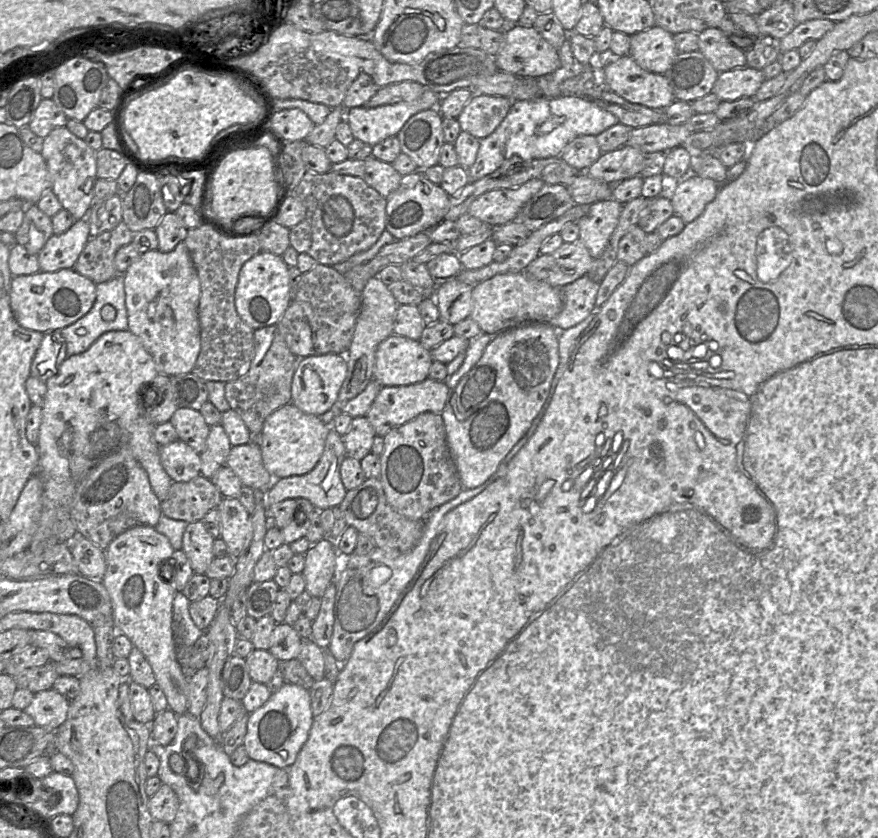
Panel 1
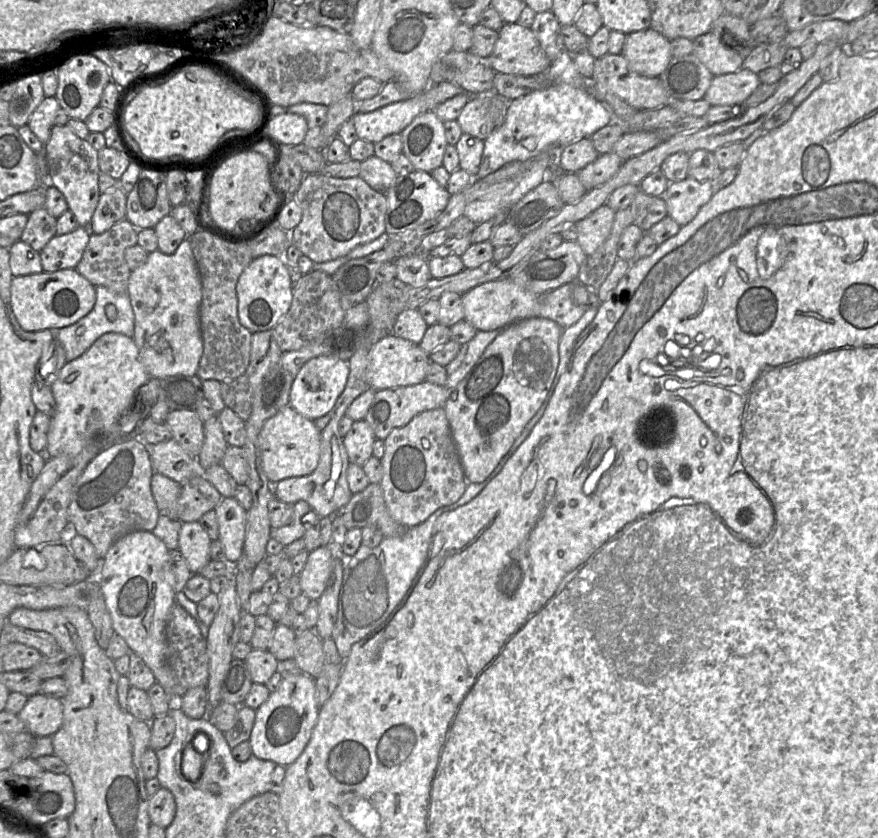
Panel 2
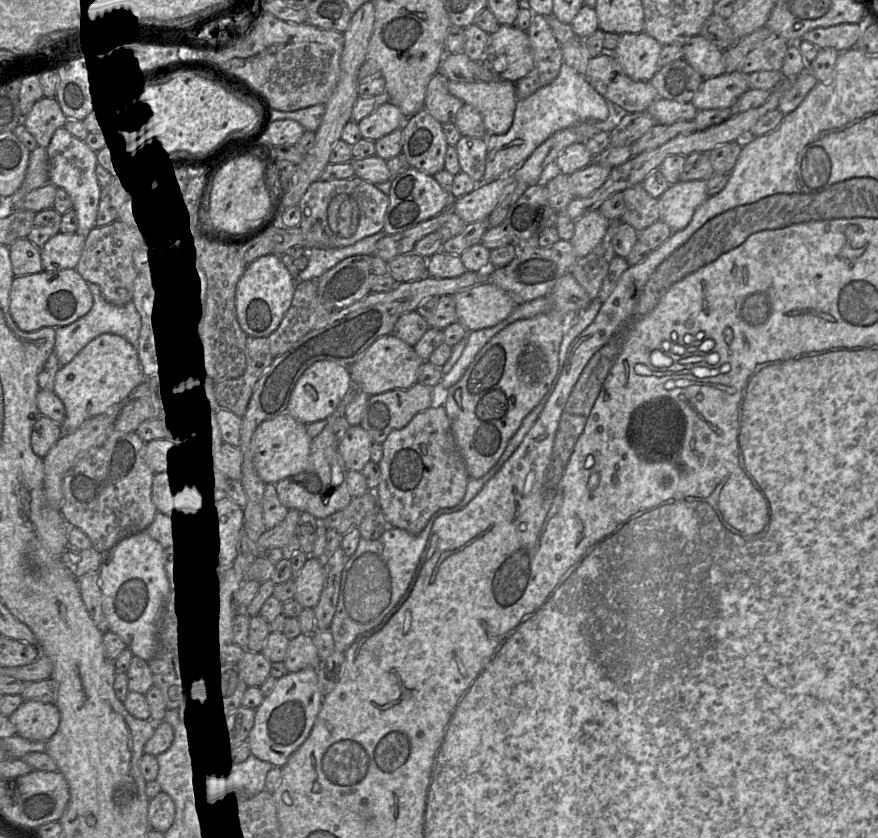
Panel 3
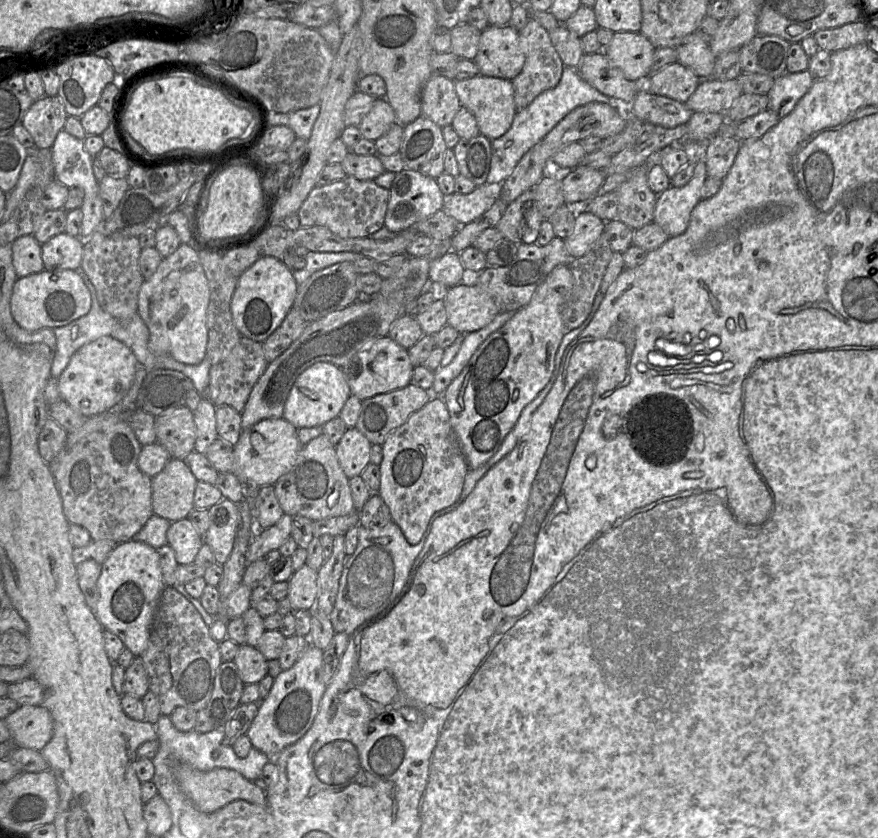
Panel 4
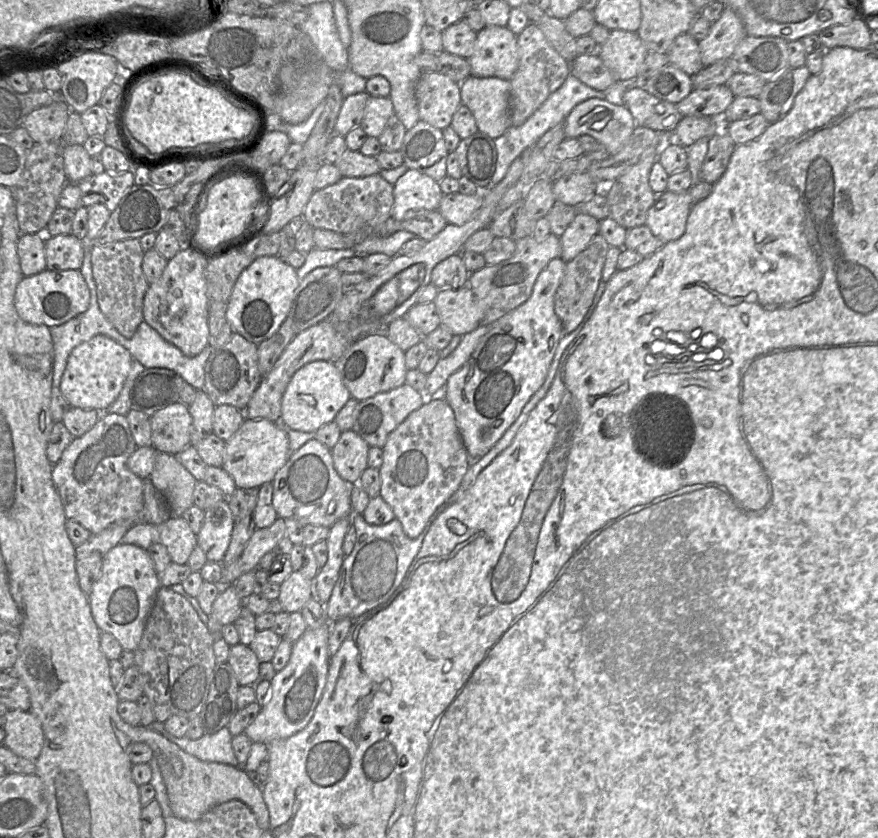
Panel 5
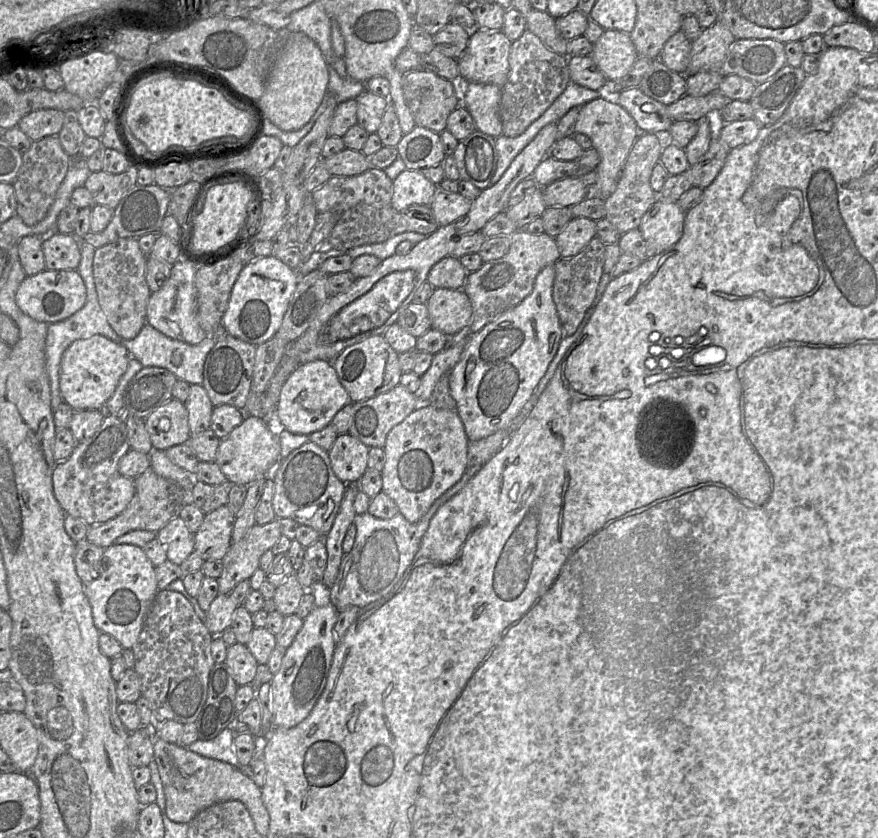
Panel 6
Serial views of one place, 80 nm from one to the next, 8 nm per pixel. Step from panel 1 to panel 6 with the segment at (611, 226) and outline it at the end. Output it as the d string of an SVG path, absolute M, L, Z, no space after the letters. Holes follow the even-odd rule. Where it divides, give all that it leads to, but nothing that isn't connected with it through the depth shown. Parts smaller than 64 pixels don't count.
M573 217L555 237L562 258L572 258L583 250L596 234L596 221L586 217Z

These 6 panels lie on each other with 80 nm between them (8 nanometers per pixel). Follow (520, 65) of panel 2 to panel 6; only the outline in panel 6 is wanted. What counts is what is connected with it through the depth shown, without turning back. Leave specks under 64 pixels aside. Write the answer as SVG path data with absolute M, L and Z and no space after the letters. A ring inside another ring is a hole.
M473 30L465 51L456 59L460 74L458 84L474 82L504 86L510 73L511 45L512 41L501 30Z

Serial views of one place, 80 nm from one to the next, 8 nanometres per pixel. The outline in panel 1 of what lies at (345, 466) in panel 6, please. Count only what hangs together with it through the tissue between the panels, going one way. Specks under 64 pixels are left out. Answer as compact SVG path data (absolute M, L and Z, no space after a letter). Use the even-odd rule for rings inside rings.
M366 416L352 419L349 431L343 436L346 454L361 462L372 452L376 433Z

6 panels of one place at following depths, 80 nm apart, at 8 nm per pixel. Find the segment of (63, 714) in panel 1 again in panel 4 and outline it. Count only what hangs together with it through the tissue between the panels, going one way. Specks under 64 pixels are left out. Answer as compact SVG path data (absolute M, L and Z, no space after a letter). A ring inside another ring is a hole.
M22 705L4 722L16 747L41 751L53 736L53 718L42 705Z

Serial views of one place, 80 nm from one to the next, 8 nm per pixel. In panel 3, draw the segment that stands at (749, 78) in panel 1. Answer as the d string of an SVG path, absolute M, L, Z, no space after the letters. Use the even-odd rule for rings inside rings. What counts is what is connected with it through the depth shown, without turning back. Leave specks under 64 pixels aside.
M737 70L732 73L724 73L719 76L705 78L692 98L691 103L698 110L735 108L738 98L749 89L748 75Z

